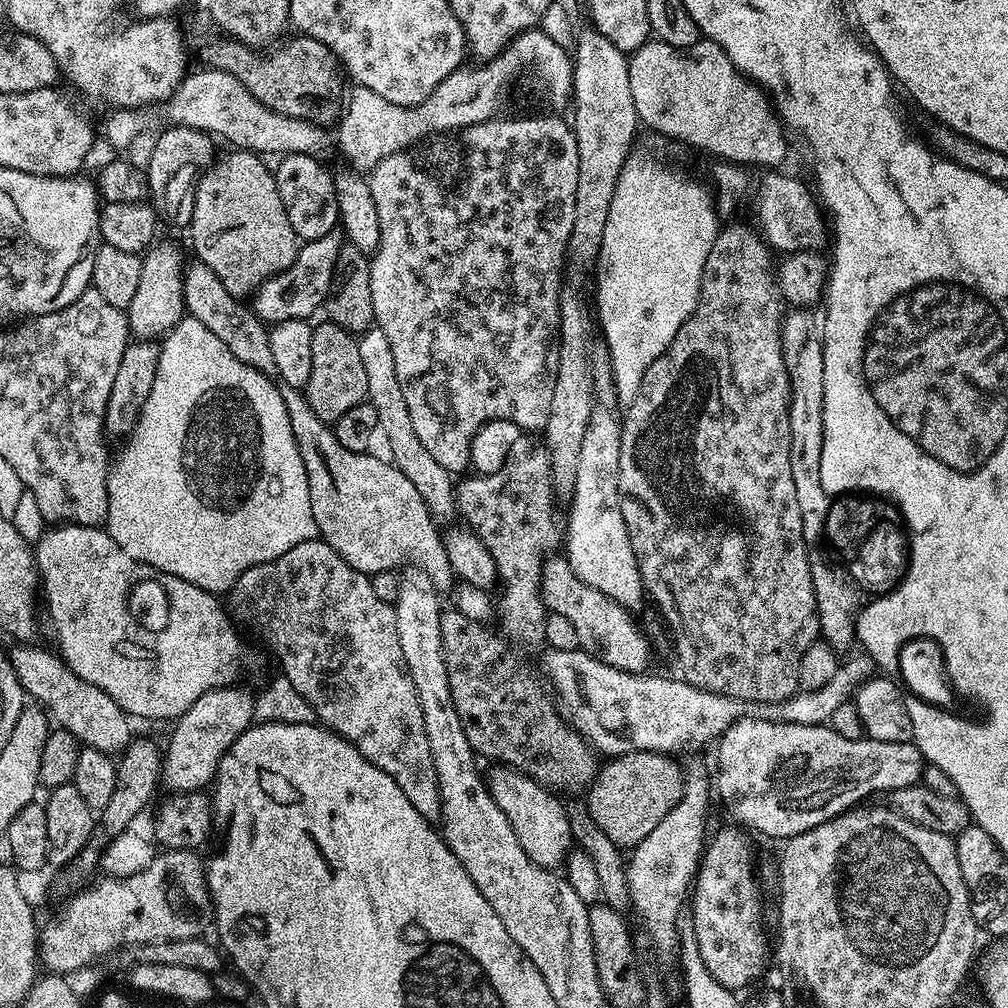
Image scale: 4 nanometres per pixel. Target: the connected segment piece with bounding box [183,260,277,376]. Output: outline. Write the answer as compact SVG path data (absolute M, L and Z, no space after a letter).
M193 261L192 265L188 264L185 267L183 280L184 304L187 313L196 321L202 322L208 330L213 331L240 362L254 366L262 373L275 375L277 366L274 354L271 353L269 329L251 307L239 297L230 294L226 286L219 281L218 276L200 261Z

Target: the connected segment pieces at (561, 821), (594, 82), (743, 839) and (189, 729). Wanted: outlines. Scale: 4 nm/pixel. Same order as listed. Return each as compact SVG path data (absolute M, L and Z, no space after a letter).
M496 766L492 773L487 773L488 793L498 802L498 810L506 814L510 826L514 826L514 834L518 834L518 843L526 850L526 858L543 868L559 869L565 863L568 853L574 848L570 822L566 818L565 801L557 793L542 787L538 781L532 780L523 772L507 766Z
M591 26L577 31L574 36L572 59L572 99L570 123L572 133L578 142L578 190L574 190L574 230L570 230L568 239L567 263L576 272L591 273L596 267L596 259L600 256L602 234L606 230L606 222L610 214L610 201L614 199L614 186L618 186L618 174L622 174L622 166L634 151L632 139L636 136L638 121L634 110L634 94L630 94L629 57L618 46L614 46L608 38Z
M731 827L718 829L716 837L713 840L711 837L702 854L694 878L694 893L690 898L690 931L698 942L698 954L702 954L702 962L706 962L706 970L714 982L741 990L763 974L768 964L768 936L764 933L764 904L760 901L760 884L756 881L756 852L752 849L752 836L743 827Z
M238 687L215 688L202 694L202 698L198 698L198 702L194 702L194 706L190 706L190 710L183 712L175 721L176 729L168 740L168 748L166 744L163 749L162 784L165 789L168 787L169 793L207 789L230 746L234 746L236 739L253 727L254 699L250 692L248 696L246 689Z

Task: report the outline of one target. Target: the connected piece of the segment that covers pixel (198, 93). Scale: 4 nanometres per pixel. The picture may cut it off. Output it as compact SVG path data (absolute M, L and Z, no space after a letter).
M207 66L201 69L185 76L179 90L165 101L164 110L171 125L198 129L220 140L229 140L233 149L257 154L280 152L284 156L306 154L319 157L320 152L331 146L327 127L302 118L290 118L262 106L262 102L234 78L234 74Z

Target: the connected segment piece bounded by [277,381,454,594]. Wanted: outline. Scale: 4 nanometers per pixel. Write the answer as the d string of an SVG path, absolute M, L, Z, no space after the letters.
M281 381L277 388L286 405L287 418L298 443L299 454L306 467L307 486L310 493L311 514L321 539L342 557L354 570L365 574L400 570L403 564L413 564L415 571L432 583L437 593L444 594L454 584L450 558L446 558L443 535L437 521L429 513L422 494L415 489L410 478L398 470L391 461L380 459L372 452L346 450L338 441L335 429L318 418L303 396L303 391Z

